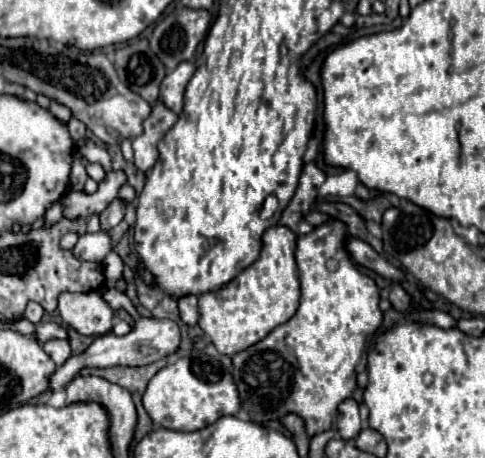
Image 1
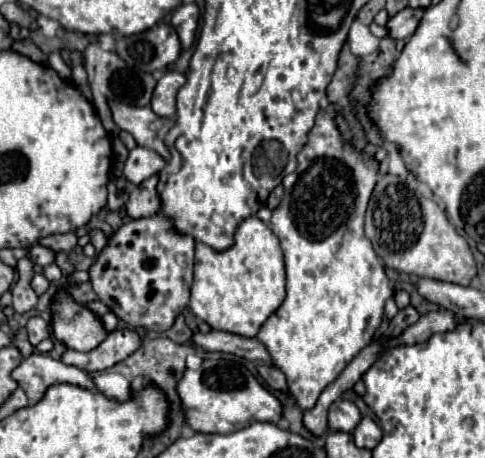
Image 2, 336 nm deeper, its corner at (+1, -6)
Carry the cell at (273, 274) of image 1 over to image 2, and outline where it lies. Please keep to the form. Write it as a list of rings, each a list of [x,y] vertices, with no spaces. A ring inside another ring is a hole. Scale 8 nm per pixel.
[[[251,216],[249,220],[241,222],[241,226],[235,232],[235,244],[225,252],[215,252],[201,242],[195,246],[195,280],[191,286],[189,308],[197,318],[207,322],[213,330],[223,330],[237,336],[253,338],[263,326],[263,322],[283,304],[283,300],[285,300],[283,252],[273,230],[257,216]]]

